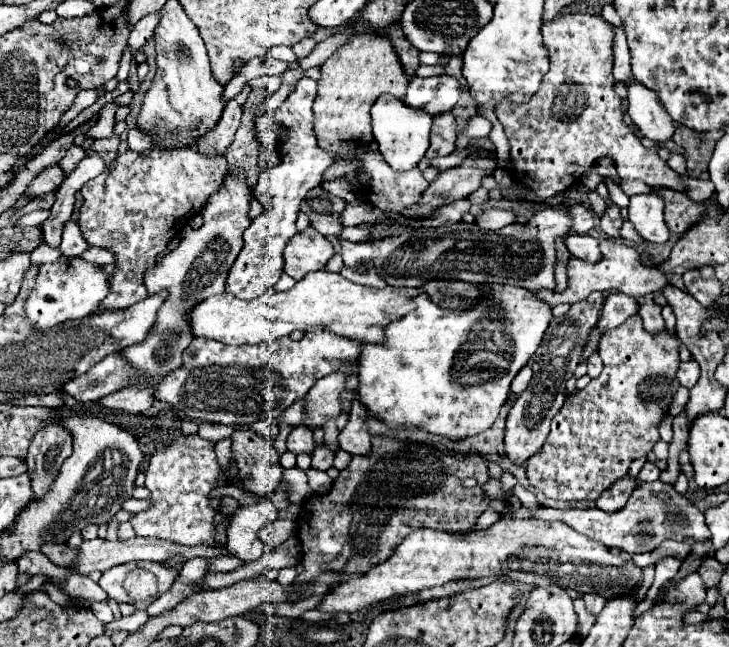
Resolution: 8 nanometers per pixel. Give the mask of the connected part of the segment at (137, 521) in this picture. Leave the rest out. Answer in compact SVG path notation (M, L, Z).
M198 434L188 438L180 436L170 446L156 450L146 472L146 488L150 490L150 500L154 502L154 506L146 512L138 512L130 520L136 536L172 540L184 546L214 544L212 516L216 514L216 508L208 506L208 494L214 490L218 474L220 466L216 462L214 444L202 440Z

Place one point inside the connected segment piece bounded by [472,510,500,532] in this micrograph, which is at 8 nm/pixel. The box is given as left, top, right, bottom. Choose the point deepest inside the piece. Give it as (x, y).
(489, 517)

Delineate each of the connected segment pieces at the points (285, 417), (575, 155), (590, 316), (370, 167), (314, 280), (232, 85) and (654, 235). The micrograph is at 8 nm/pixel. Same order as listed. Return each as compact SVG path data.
M304 400L294 402L290 408L284 410L284 414L280 416L280 424L288 424L288 426L298 426L298 422L304 418Z
M576 12L576 14L558 16L552 22L544 24L542 36L550 50L550 70L548 74L544 74L540 90L532 96L532 100L526 106L510 106L510 102L504 100L496 108L496 116L510 140L510 156L512 156L512 168L516 180L528 186L534 194L542 198L552 198L556 194L562 194L576 182L580 182L586 170L592 168L598 158L606 156L616 164L618 176L622 178L644 180L652 190L670 188L670 190L686 192L688 186L668 166L668 162L660 160L658 150L656 148L646 150L640 144L640 138L624 122L622 98L618 98L614 92L616 80L612 76L614 28L600 14Z
M592 292L586 300L572 304L564 316L554 318L550 322L546 336L542 340L542 346L540 346L540 354L534 354L534 362L536 362L536 364L532 364L534 378L532 378L528 390L516 398L514 408L510 408L508 418L506 418L504 454L510 458L512 464L524 466L524 462L530 456L534 456L546 442L548 432L550 432L550 422L566 402L564 384L568 378L572 378L574 368L580 362L582 346L588 342L588 334L596 326L602 306L604 306L604 294Z
M364 150L362 170L372 178L372 186L364 192L366 200L376 208L394 214L402 214L404 210L408 210L408 206L418 204L424 190L428 188L428 182L418 168L396 172L382 160L380 152Z
M326 270L310 272L302 280L294 284L294 288L286 292L262 294L256 300L240 300L234 294L222 292L218 296L206 298L200 302L192 314L192 334L204 336L212 340L220 340L226 344L256 344L268 342L282 336L288 336L294 330L308 328L328 328L340 336L360 340L360 342L384 342L384 328L392 320L406 316L414 310L412 298L418 294L428 294L432 302L450 310L466 310L478 302L478 294L482 292L480 284L462 282L462 280L430 280L424 282L422 288L394 288L386 286L384 290L354 284L340 274L330 274Z
M252 58L248 60L240 74L238 74L238 80L230 80L226 84L226 94L224 94L224 100L230 100L236 96L236 88L242 88L246 82L258 78L258 76L264 76L264 74L274 74L274 76L280 76L282 72L288 70L288 64L282 60L274 60L274 58Z
M656 192L632 196L628 206L628 220L648 242L662 244L670 238L670 230L664 222L664 202Z

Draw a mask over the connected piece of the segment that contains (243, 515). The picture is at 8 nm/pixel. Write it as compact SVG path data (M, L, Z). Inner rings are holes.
M264 496L260 502L250 506L238 506L228 516L226 526L226 548L230 554L246 564L258 560L264 554L264 544L258 538L258 530L276 518L278 512L272 506L270 496Z

